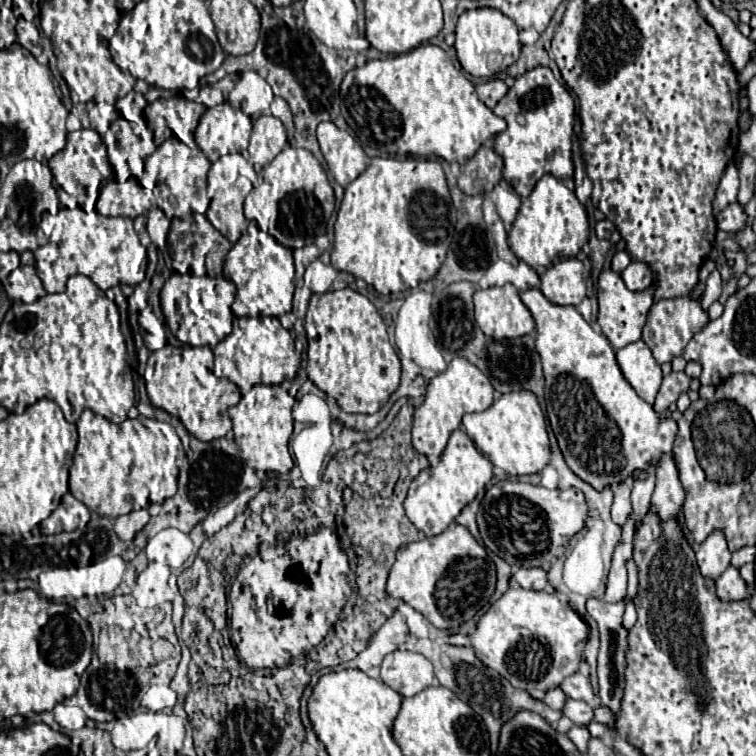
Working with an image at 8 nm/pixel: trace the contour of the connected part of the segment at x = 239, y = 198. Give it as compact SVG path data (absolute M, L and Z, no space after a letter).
M227 154L221 156L209 170L207 176L207 186L209 186L209 196L211 196L211 206L207 210L207 218L209 222L229 240L229 242L237 242L239 236L247 230L247 220L243 216L243 200L249 194L245 188L245 184L239 182L239 158L241 154Z

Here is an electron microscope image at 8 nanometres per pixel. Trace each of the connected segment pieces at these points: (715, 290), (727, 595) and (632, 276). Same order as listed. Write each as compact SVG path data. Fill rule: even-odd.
M715 269L706 280L706 287L703 298L701 300L704 310L708 310L709 306L717 301L722 292L722 278L719 271Z
M729 566L721 576L719 580L715 582L715 588L717 588L717 598L723 600L723 602L733 602L733 600L747 600L751 598L749 590L747 590L747 584L743 582L743 578L739 576L739 570Z
M631 262L623 272L621 278L629 290L645 290L653 284L655 272L649 264L645 262Z

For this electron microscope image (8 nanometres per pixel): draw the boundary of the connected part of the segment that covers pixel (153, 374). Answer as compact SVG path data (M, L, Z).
M172 346L151 352L143 378L149 400L155 408L163 408L171 416L179 416L183 426L199 440L209 442L227 436L231 430L229 408L241 400L239 388L225 378L213 374L214 354L209 346Z

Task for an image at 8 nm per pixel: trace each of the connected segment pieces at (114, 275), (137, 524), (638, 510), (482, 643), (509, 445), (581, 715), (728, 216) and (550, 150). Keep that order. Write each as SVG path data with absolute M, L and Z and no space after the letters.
M97 200L85 208L75 208L75 210L69 210L67 206L59 204L60 209L56 216L47 212L43 214L37 228L37 236L47 238L47 244L35 250L35 268L37 268L37 276L43 282L43 288L49 294L63 292L67 278L73 274L89 276L101 290L109 290L119 284L137 286L145 278L147 252L139 244L139 236L134 230L133 220L101 216L96 210L96 202Z
M137 510L137 512L129 512L125 516L119 516L115 520L115 532L121 540L133 540L135 534L145 528L149 518L151 516L147 510Z
M649 468L649 476L645 480L637 480L631 492L631 504L633 504L633 514L635 514L635 526L639 528L643 524L643 518L649 512L649 502L651 494L655 488L655 472Z
M509 588L481 616L477 630L471 634L475 656L489 668L497 670L515 688L521 690L553 690L565 676L581 666L581 646L589 636L585 620L557 594Z
M511 392L493 402L485 412L465 414L463 430L473 440L477 450L481 450L493 466L501 468L509 476L539 474L551 460L545 416L533 392Z
M567 700L563 714L575 724L575 726L589 726L593 722L593 710L581 702L581 700Z
M739 202L729 204L723 212L717 214L717 226L725 232L739 232L745 224L745 212Z
M533 68L519 76L509 92L499 100L493 112L507 122L507 130L495 136L495 152L503 158L503 178L521 196L529 196L533 184L549 172L563 178L573 178L573 124L575 102L569 90L557 82L549 68Z

